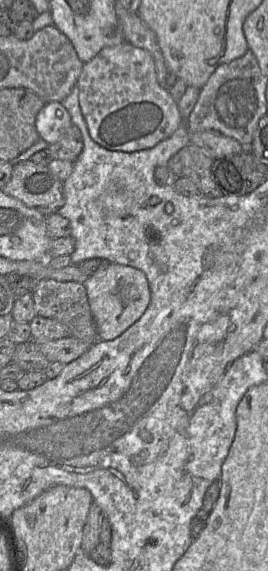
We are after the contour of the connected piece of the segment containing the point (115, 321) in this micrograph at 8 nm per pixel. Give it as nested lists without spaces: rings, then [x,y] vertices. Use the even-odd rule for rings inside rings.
[[[108,264],[105,269],[87,278],[84,284],[98,338],[102,341],[120,336],[140,319],[150,303],[151,292],[146,275],[131,266]]]

